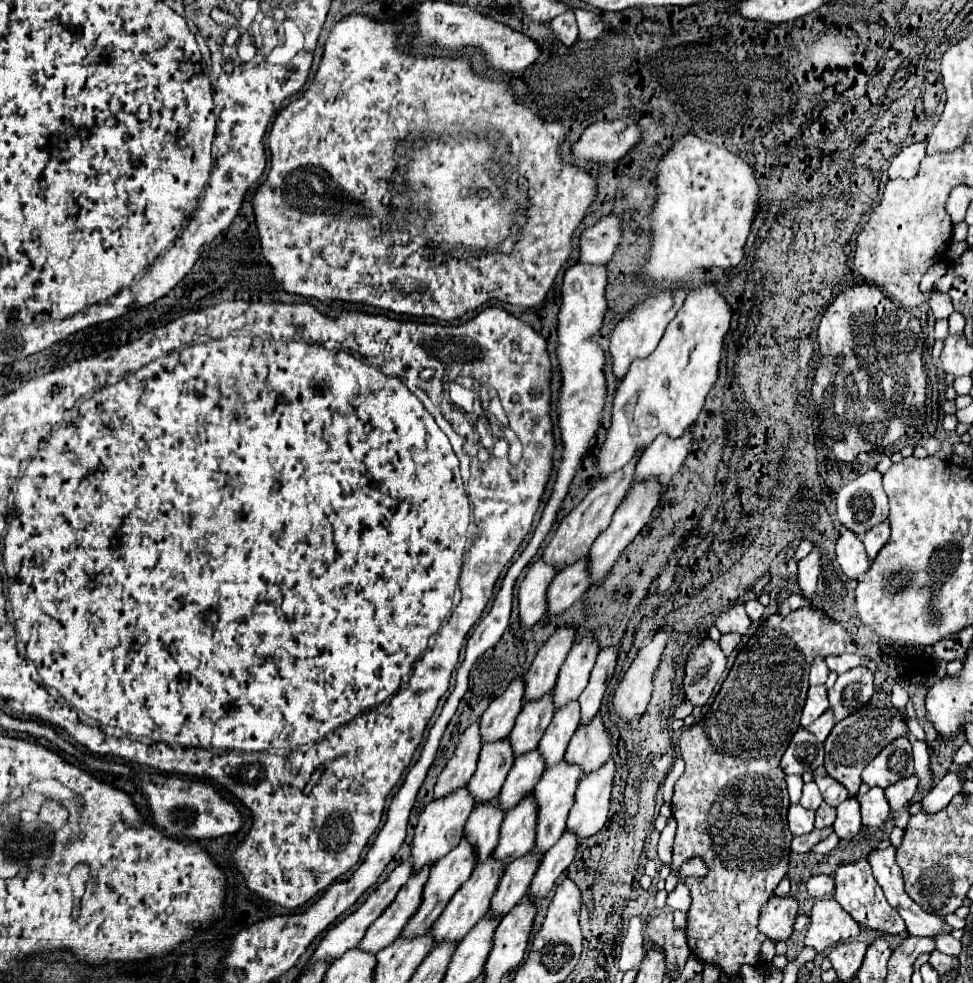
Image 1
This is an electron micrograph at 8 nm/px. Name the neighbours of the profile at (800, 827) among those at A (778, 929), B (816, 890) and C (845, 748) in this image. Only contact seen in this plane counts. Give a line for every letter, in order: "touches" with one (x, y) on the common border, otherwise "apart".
A: apart
B: apart
C: apart

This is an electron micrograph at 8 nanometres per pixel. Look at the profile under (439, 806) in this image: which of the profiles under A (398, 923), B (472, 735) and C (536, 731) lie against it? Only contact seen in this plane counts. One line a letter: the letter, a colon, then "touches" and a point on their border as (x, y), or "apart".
A: touches (422, 866)
B: touches (451, 792)
C: apart

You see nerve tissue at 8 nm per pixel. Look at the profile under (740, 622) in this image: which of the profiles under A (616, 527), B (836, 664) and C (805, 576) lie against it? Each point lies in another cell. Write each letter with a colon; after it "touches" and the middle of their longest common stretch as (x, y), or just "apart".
A: apart
B: apart
C: apart

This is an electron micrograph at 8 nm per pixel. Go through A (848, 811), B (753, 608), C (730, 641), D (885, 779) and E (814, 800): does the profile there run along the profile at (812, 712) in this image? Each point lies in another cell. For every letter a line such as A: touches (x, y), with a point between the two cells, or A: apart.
A: apart
B: apart
C: apart
D: apart
E: apart

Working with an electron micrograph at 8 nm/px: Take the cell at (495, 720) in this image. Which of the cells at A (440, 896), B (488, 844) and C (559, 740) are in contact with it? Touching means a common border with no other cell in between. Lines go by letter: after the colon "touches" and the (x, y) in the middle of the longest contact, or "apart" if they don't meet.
A: apart
B: apart
C: apart

